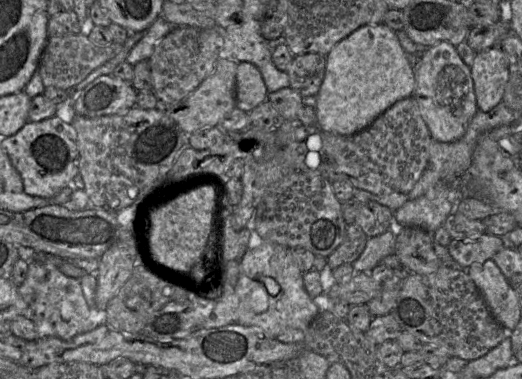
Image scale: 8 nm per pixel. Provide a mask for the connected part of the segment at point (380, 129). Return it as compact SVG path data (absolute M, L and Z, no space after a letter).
M413 96L397 101L377 117L367 128L348 136L325 132L320 129L322 137L319 154L319 175L330 182L348 180L354 188L368 191L375 195L391 193L408 193L415 186L425 171L430 157L432 137L423 120L418 104Z

